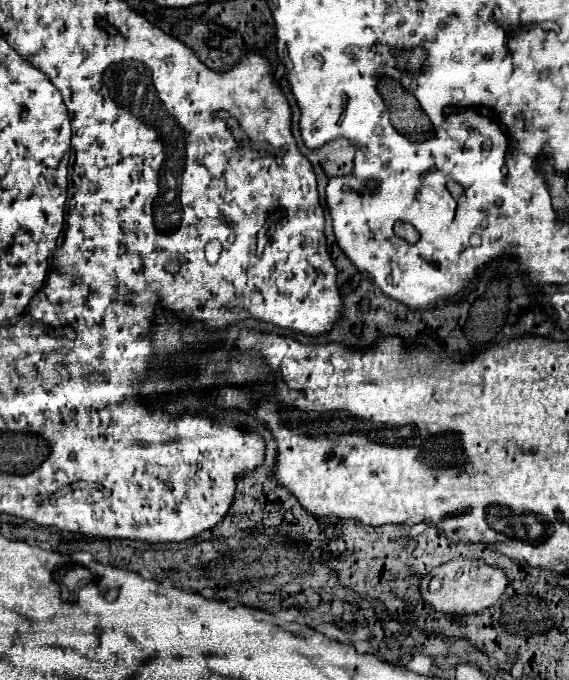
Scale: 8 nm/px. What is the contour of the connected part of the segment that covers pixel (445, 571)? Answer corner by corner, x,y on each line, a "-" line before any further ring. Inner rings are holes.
453,558
445,564
441,564
439,568
435,568
435,572
431,576
423,576
421,578
421,586
419,586
419,594
425,600
425,604
429,604
433,610
443,612
443,614
453,614
453,616
467,616
467,614
477,614
493,604
499,602
501,594
507,588
507,576
503,574
503,570
487,566
481,560
475,558
-
437,576
441,580
441,588
437,592
429,592
429,580

